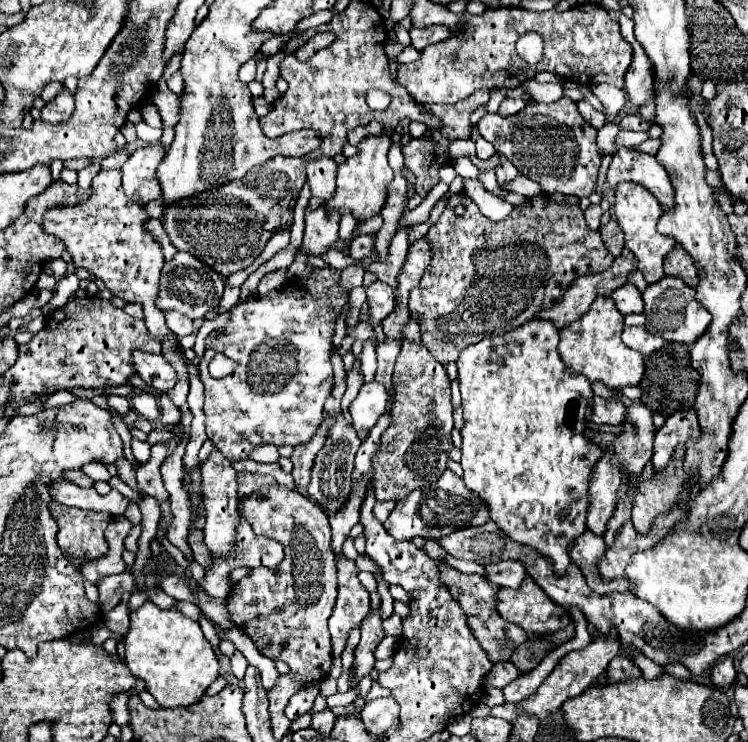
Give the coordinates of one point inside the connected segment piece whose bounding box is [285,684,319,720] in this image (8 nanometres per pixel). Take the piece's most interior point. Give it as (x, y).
(302, 701)

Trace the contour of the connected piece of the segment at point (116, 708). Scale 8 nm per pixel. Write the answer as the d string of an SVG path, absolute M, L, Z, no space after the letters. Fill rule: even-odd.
M119 692L115 698L111 698L111 712L113 712L113 722L119 726L131 726L131 716L127 710L127 700L129 692Z

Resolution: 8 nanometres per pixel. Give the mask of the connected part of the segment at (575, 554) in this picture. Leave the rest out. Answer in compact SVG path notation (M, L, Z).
M589 528L577 536L571 544L571 558L579 564L579 568L585 572L585 580L591 590L597 594L611 594L611 592L631 592L631 584L627 578L617 578L613 582L603 582L597 570L599 560L603 558L605 542L601 536L595 536Z

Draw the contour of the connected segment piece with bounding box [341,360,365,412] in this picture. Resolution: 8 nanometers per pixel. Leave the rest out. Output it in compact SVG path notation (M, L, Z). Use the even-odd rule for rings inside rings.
M355 360L353 362L353 368L347 372L347 390L343 394L343 400L341 400L341 412L345 412L349 408L349 404L355 400L355 396L359 394L359 388L363 386L363 374L361 374L361 362Z

